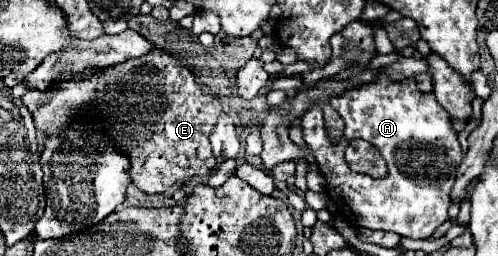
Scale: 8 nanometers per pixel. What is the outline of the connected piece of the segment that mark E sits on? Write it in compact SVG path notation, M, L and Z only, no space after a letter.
M151 50L141 58L97 70L85 80L63 82L53 90L29 90L23 104L33 114L39 134L59 134L71 118L99 114L99 124L129 154L131 178L147 194L163 194L175 182L207 176L215 168L209 134L221 112L219 96L209 84L197 84L195 74L165 50Z

